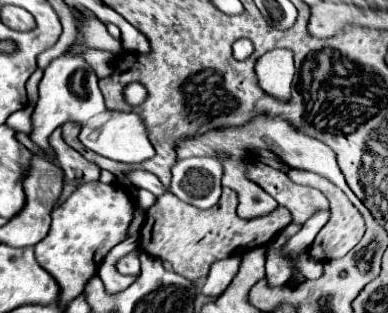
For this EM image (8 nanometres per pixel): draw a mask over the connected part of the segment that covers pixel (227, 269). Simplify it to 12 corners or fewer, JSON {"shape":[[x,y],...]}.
{"shape":[[242,255],[210,267],[202,285],[208,297],[220,297],[240,269]]}

